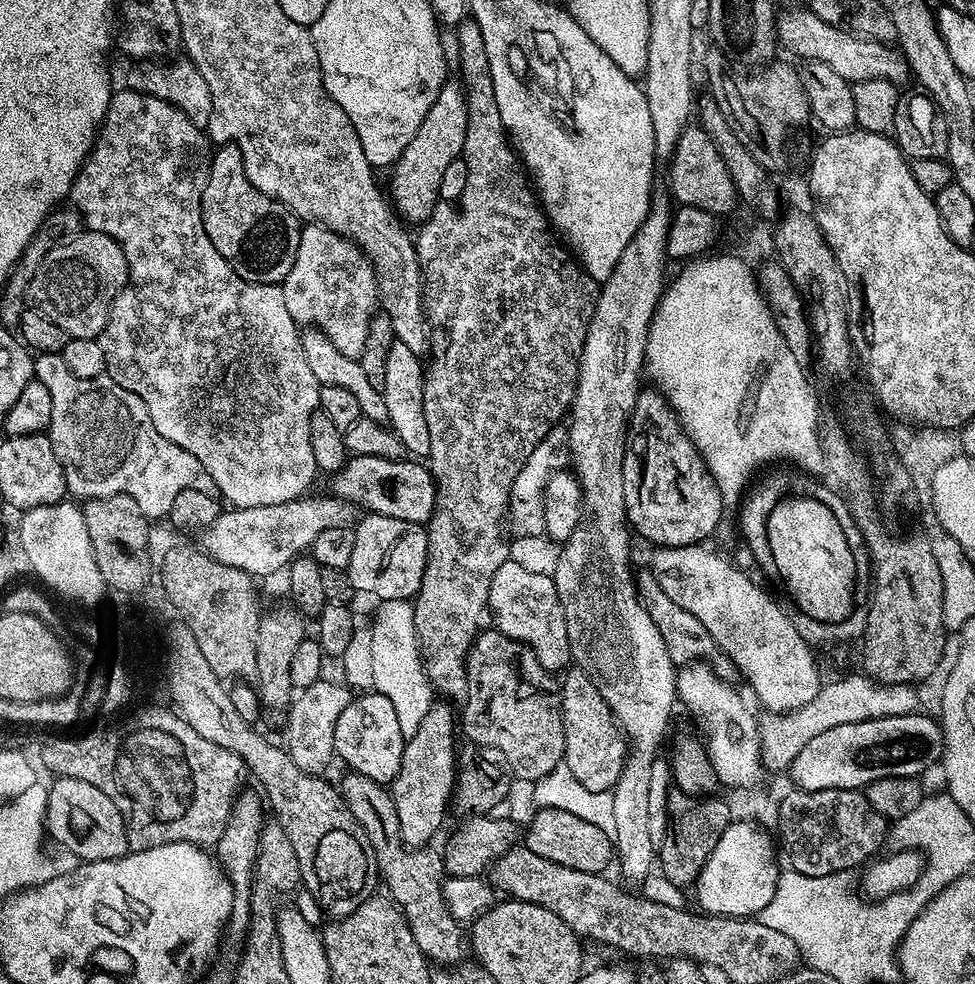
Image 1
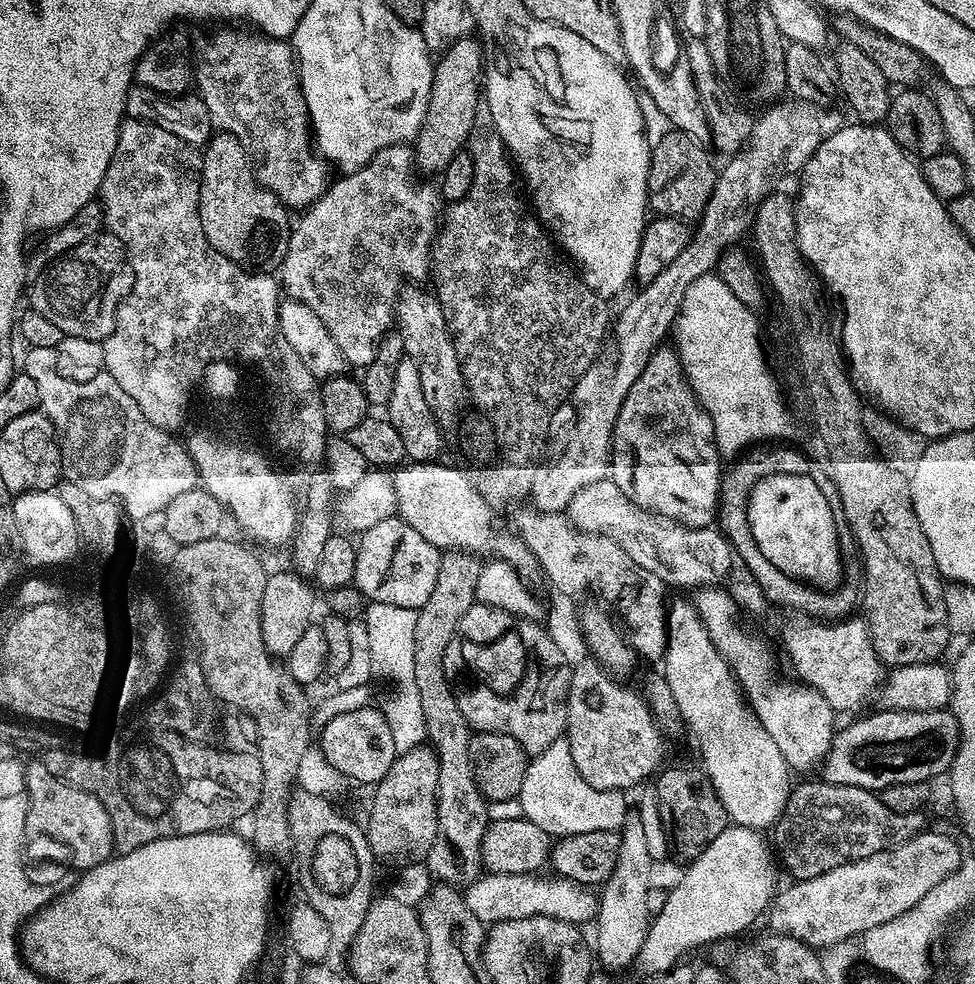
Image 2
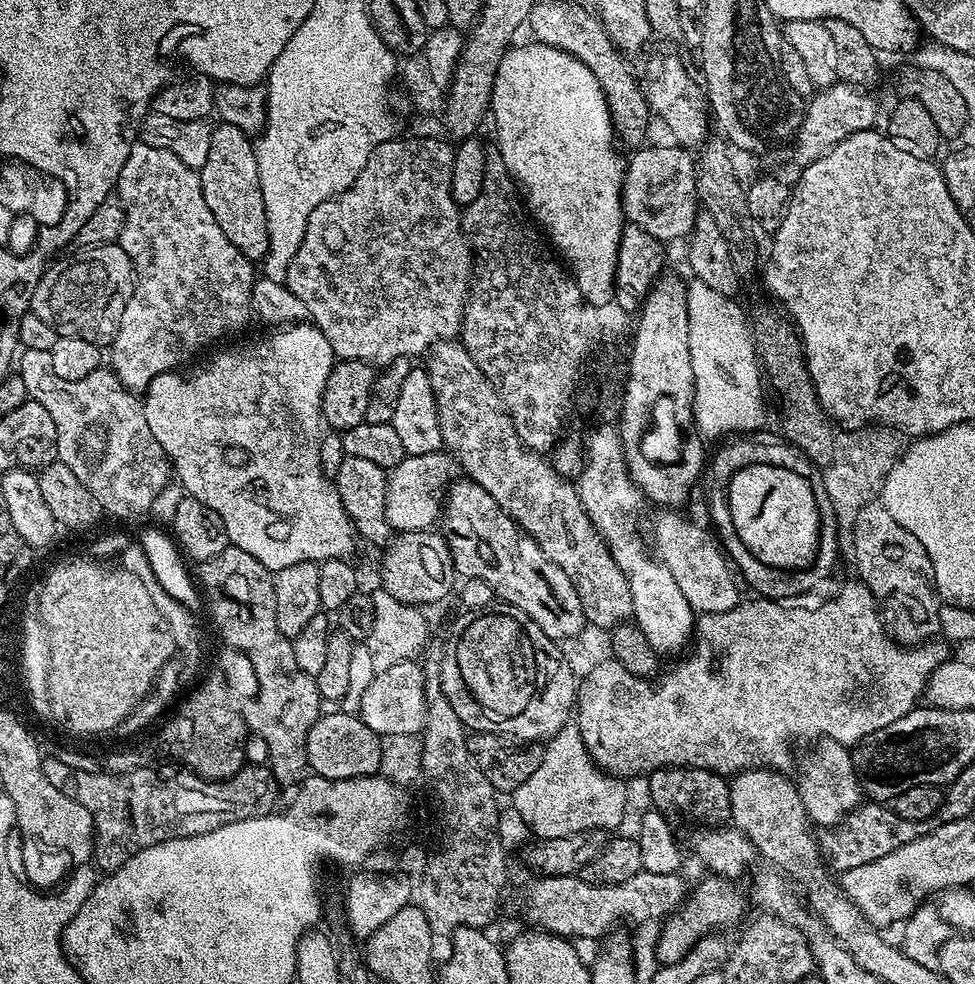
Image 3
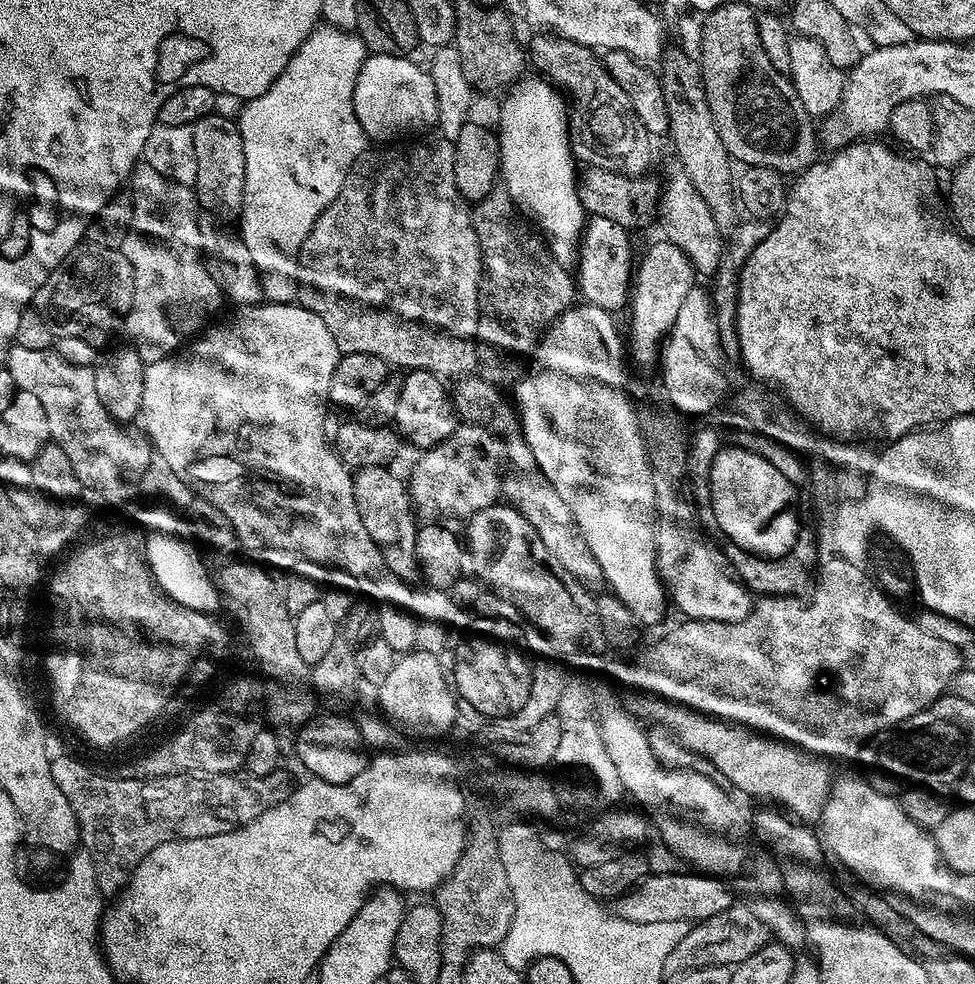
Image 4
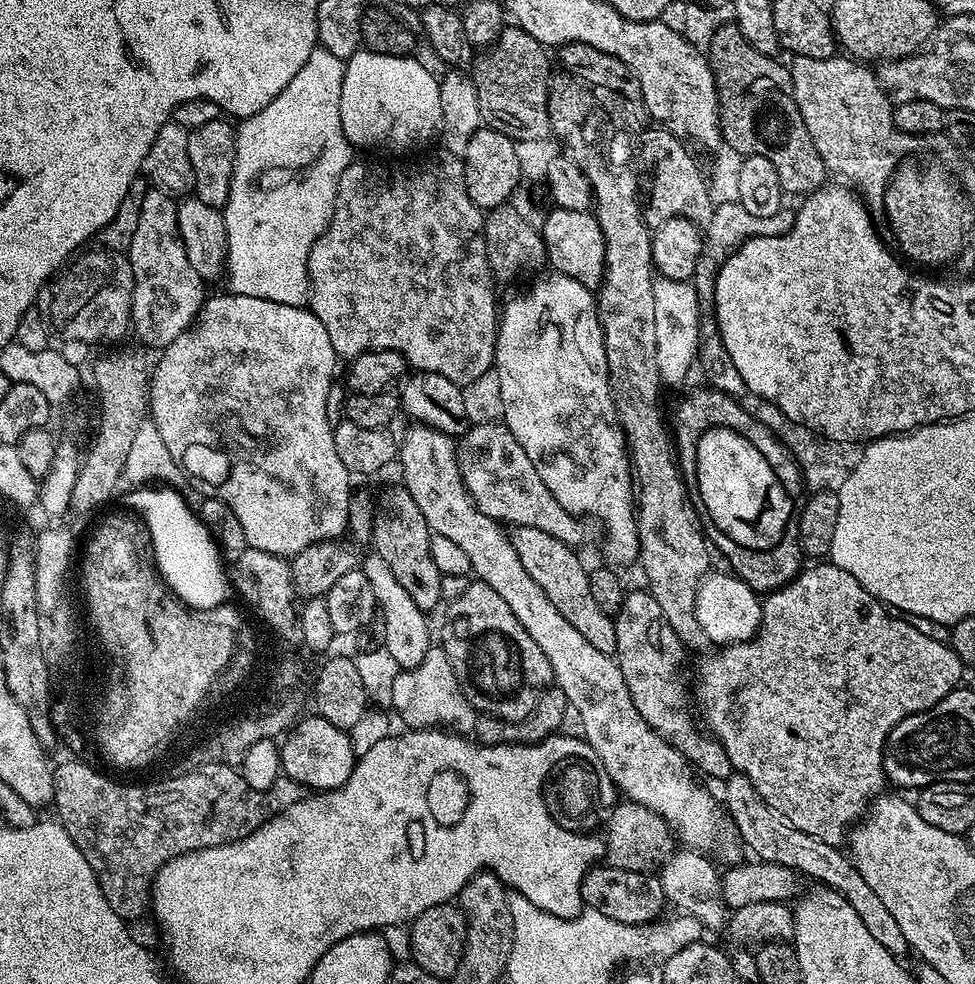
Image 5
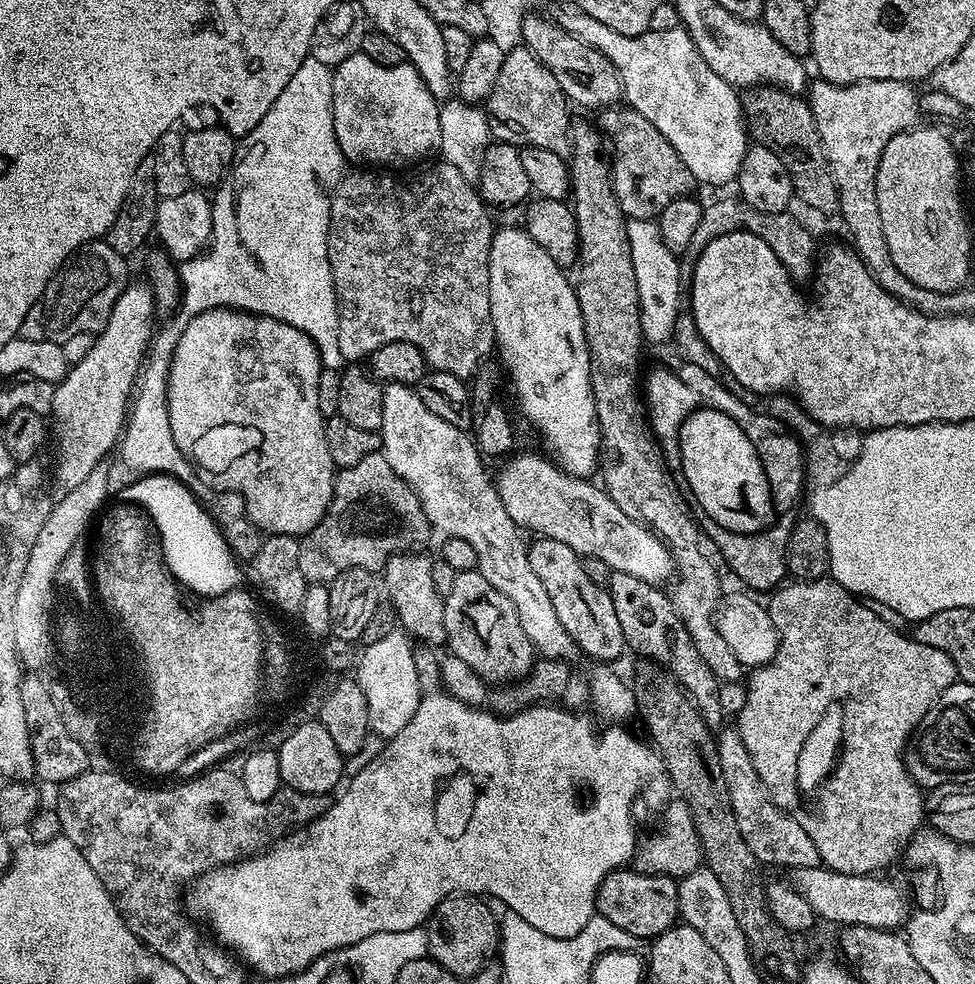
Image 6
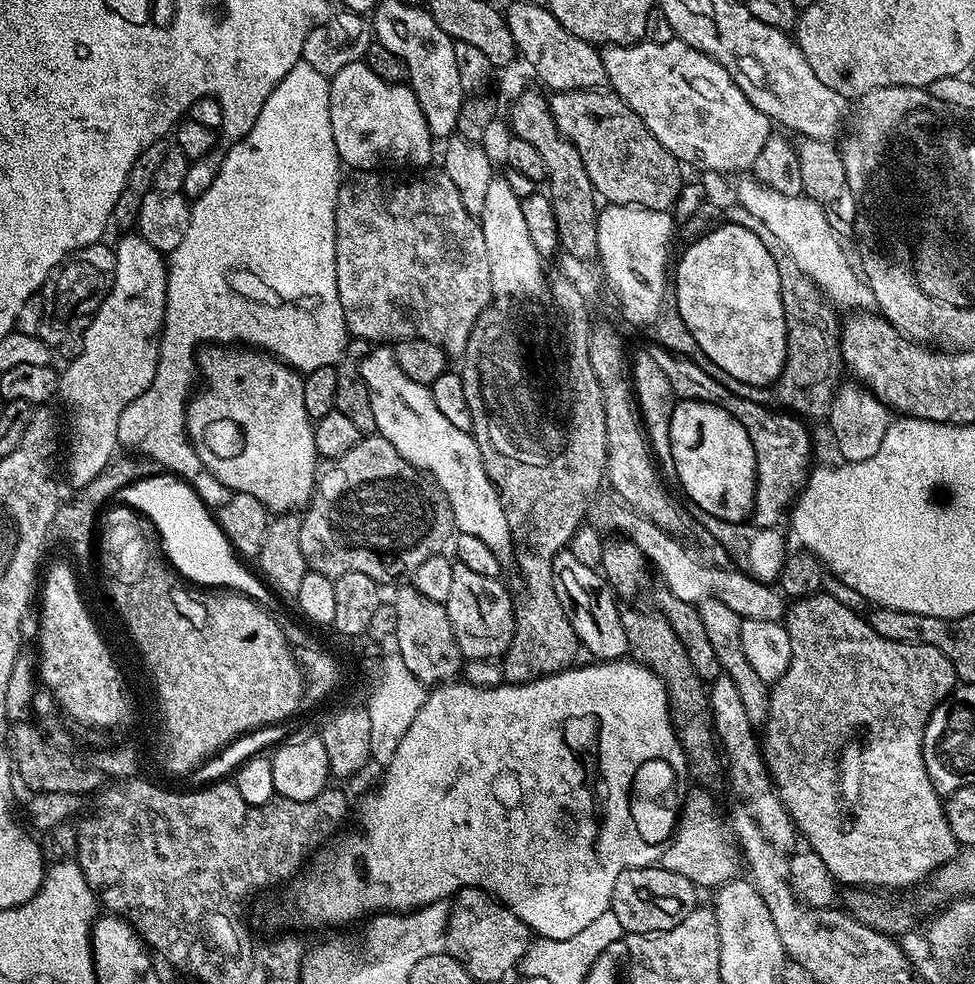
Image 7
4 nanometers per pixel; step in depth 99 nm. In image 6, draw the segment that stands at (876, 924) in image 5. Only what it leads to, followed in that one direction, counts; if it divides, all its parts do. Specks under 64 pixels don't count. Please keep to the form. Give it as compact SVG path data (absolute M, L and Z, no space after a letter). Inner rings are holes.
M721 727L715 739L718 762L721 764L722 777L725 778L726 788L729 790L739 833L758 864L773 864L774 867L785 870L817 867L820 864L818 846L814 846L810 834L806 834L806 830L802 830L802 826L798 826L798 822L794 822L794 818L782 811L772 800L762 778L758 778L758 770L754 770L754 762L750 762L746 742L742 742L735 727Z

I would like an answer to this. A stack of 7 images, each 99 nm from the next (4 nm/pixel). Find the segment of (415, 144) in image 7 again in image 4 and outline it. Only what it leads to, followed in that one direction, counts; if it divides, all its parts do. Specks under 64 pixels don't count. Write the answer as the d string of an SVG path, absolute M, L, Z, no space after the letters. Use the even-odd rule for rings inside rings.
M369 55L354 86L354 114L369 141L396 142L399 136L420 132L437 123L434 82L427 67L419 68L407 56Z

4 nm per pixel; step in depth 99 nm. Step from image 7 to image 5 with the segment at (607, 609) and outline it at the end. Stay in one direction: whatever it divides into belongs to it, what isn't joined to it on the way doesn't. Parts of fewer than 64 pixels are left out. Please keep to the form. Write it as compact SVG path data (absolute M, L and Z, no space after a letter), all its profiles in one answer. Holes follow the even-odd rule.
M534 526L513 527L510 535L514 550L518 550L518 562L526 566L526 571L530 573L530 578L546 590L546 598L558 606L562 618L594 646L594 650L612 654L616 650L616 622L609 613L594 602L594 597L590 594L590 582L588 581L589 569L584 568L584 564L575 556L573 549L569 545L563 544L558 538L538 530Z

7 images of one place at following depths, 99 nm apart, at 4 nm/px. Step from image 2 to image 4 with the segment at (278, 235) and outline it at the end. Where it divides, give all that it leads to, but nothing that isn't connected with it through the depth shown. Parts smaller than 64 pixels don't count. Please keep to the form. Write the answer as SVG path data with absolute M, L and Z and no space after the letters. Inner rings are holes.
M213 114L191 127L194 134L194 154L198 157L198 178L194 191L199 207L209 208L221 221L239 217L246 186L246 154L242 154L242 134L239 123L228 116Z

